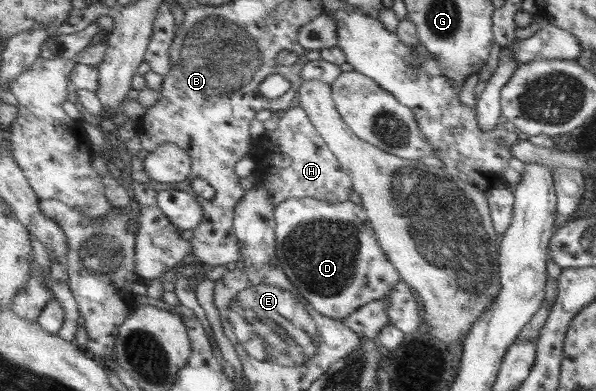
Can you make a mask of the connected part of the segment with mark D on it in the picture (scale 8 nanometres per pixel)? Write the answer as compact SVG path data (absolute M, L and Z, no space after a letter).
M288 199L275 207L275 219L282 268L298 293L322 315L344 321L360 307L390 295L403 280L382 250L362 203Z

